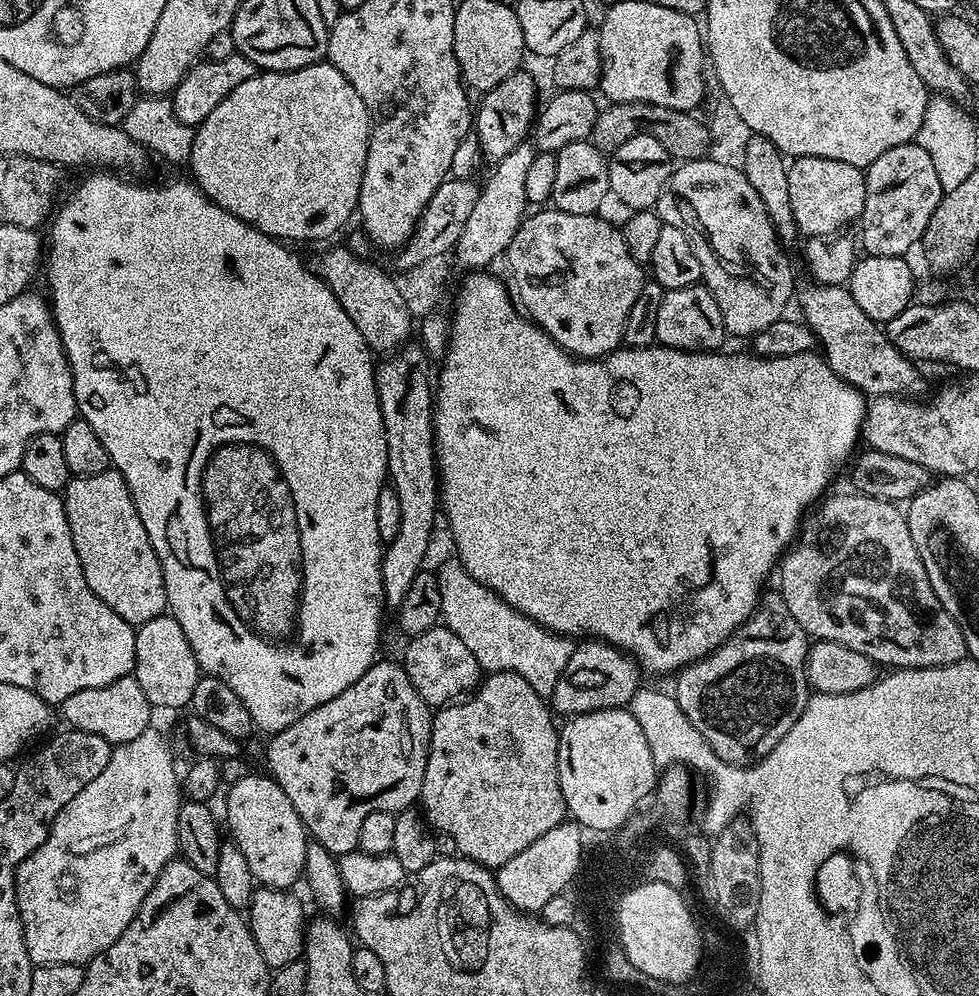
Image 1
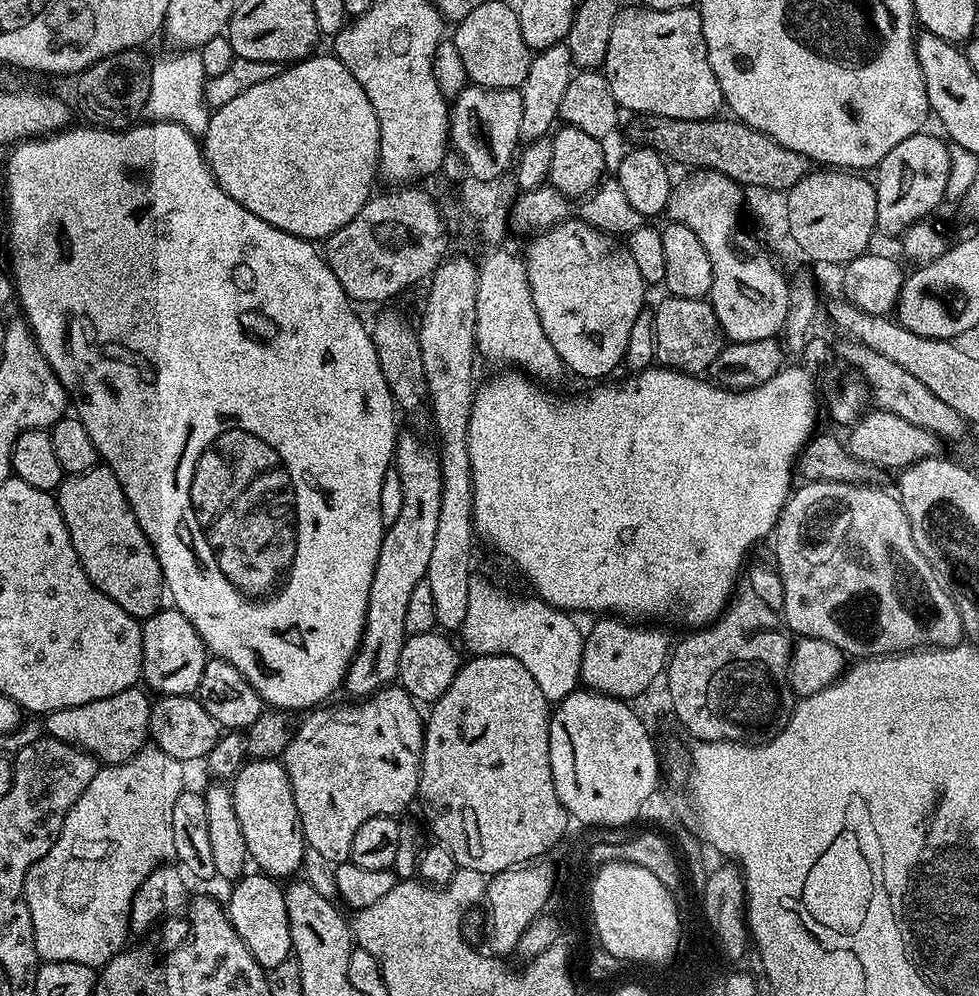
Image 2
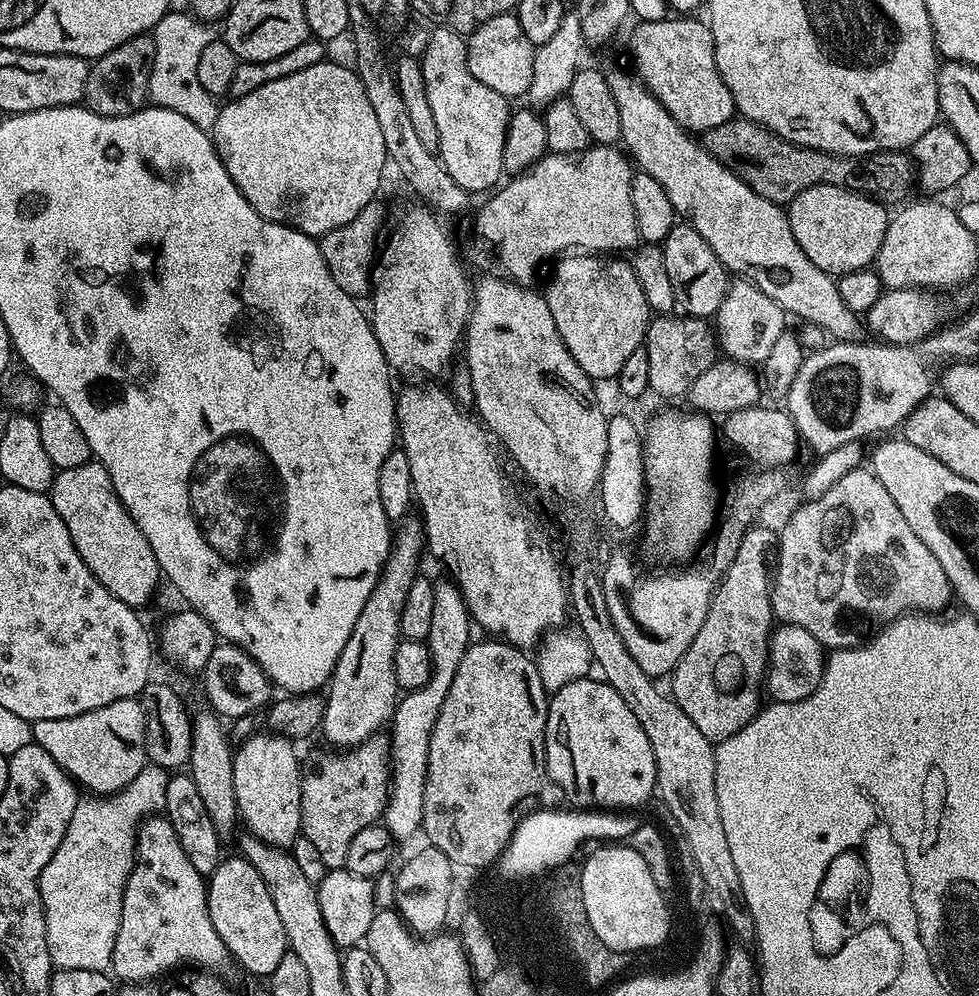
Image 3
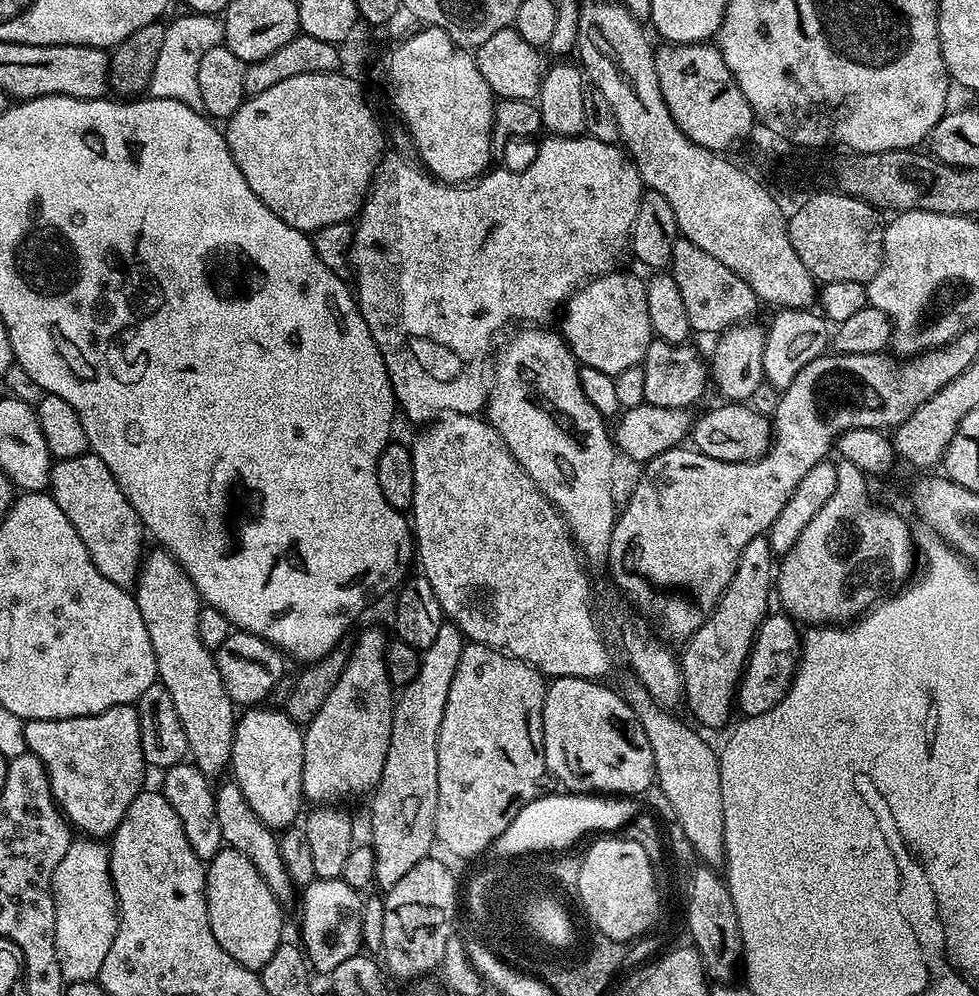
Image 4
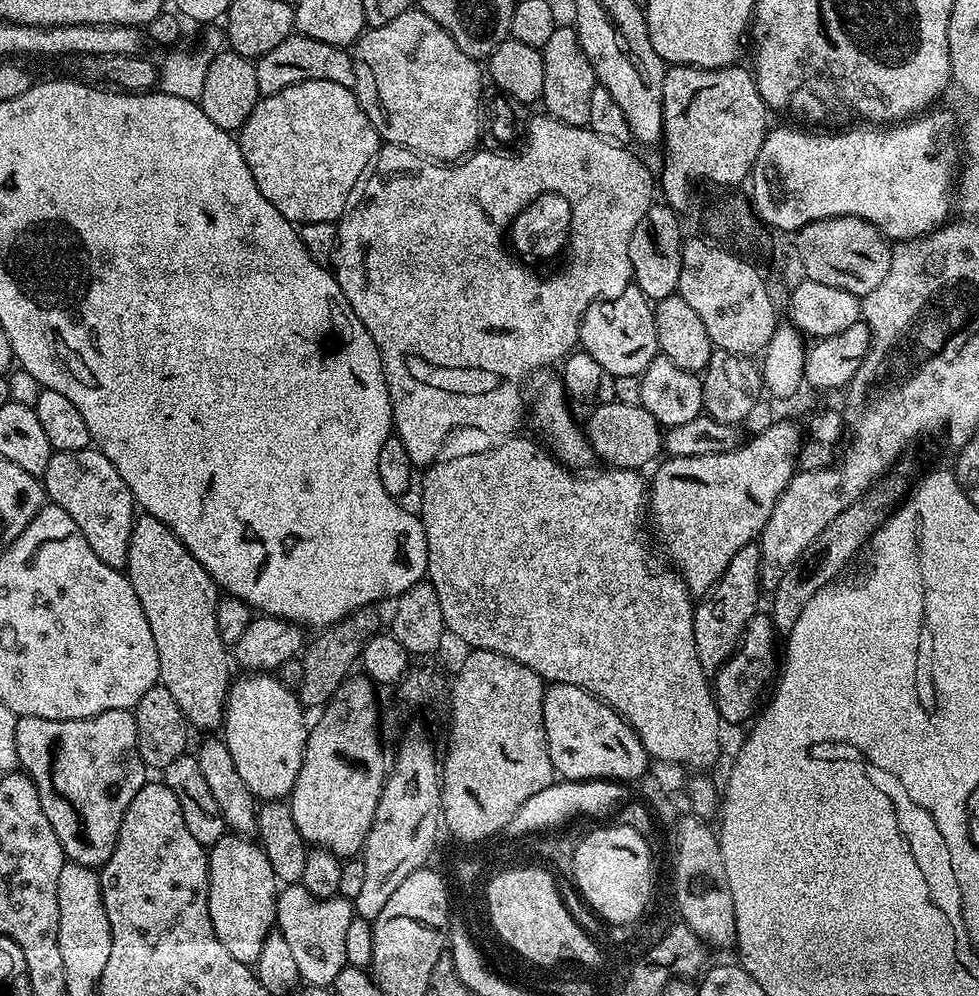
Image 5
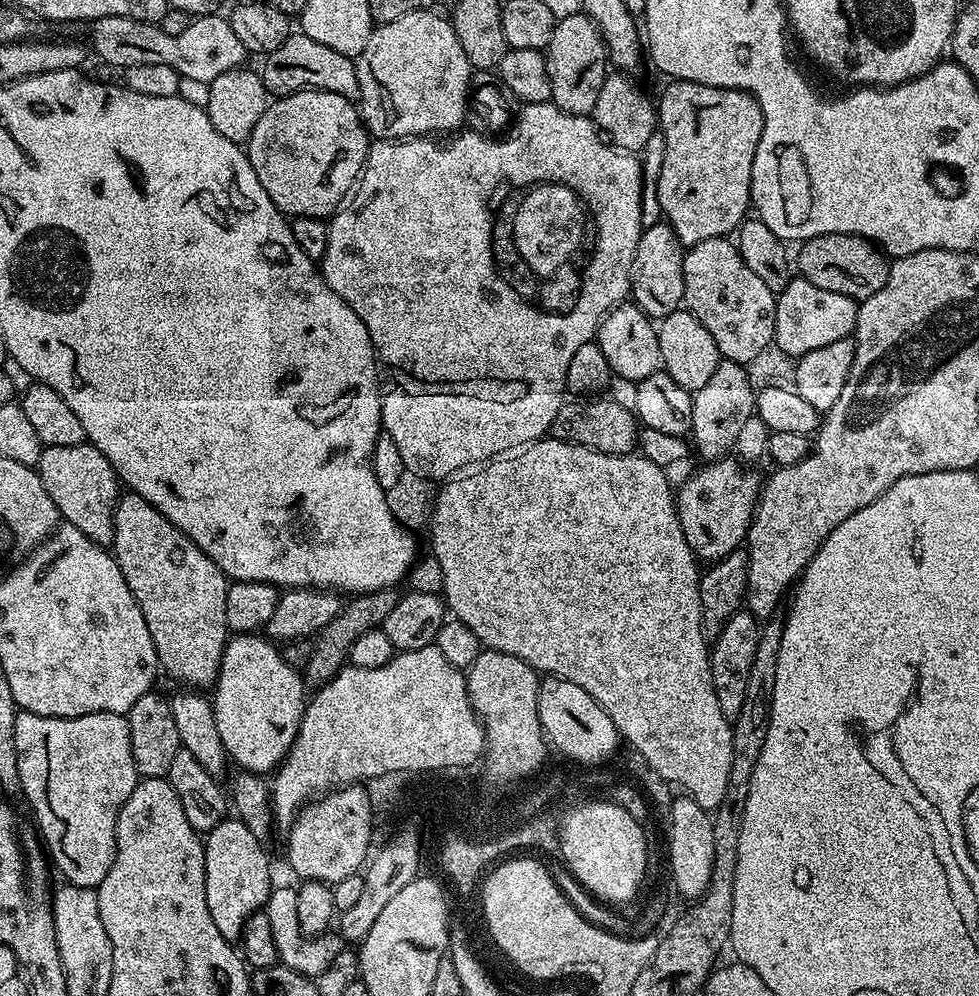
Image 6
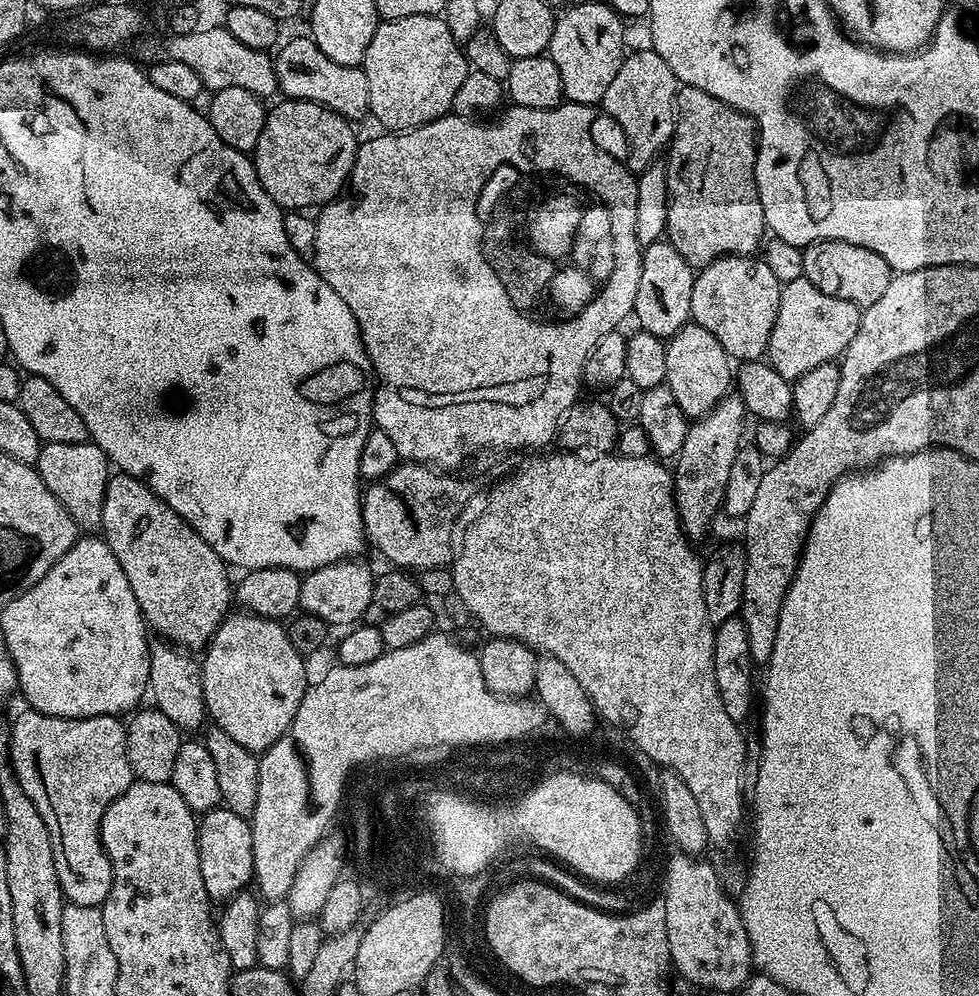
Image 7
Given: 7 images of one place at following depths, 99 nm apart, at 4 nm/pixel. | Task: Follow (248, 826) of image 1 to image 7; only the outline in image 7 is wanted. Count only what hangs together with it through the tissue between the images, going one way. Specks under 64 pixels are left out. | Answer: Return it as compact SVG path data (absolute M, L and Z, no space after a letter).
M243 610L237 613L237 616L229 614L224 617L203 653L200 677L204 707L215 727L226 730L226 734L230 734L234 742L246 746L246 750L262 754L288 732L304 693L310 687L310 679L304 673L305 657L290 644L287 627L281 621L267 620Z

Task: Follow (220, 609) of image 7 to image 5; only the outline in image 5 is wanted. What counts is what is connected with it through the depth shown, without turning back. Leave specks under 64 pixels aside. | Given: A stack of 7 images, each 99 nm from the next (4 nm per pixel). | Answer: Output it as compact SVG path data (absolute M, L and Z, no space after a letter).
M147 514L137 515L132 521L126 575L130 586L134 586L134 594L138 594L138 602L142 602L146 622L150 622L150 634L154 634L154 646L158 650L159 683L170 690L174 702L178 702L182 714L193 729L219 729L224 722L228 689L233 683L234 675L232 676L229 645L224 644L222 634L218 634L216 607L221 593L212 580L212 575L198 562L198 558L194 558L194 554L190 554L190 550L186 550L184 543L168 527L158 522L158 518Z

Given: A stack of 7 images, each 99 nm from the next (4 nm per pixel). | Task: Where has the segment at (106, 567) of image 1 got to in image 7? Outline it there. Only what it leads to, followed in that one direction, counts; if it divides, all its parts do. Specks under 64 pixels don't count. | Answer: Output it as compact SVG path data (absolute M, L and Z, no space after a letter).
M50 442L41 447L34 465L36 473L46 482L46 490L66 506L77 529L96 530L102 522L102 502L110 475L108 455L97 444L85 442Z

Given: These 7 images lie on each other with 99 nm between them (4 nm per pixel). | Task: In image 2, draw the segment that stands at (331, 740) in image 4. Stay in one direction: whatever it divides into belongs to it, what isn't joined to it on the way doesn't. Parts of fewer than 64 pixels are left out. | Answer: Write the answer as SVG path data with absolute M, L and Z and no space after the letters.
M401 431L396 438L394 471L402 478L402 514L387 525L382 538L382 550L378 550L378 566L374 566L374 582L370 582L370 602L366 610L364 633L358 650L344 675L343 691L348 691L352 698L367 698L380 688L389 687L397 679L398 658L402 658L402 646L408 636L406 630L406 606L410 603L412 591L428 575L430 553L434 550L434 533L438 531L438 510L442 506L442 482L440 481L440 460L412 432Z

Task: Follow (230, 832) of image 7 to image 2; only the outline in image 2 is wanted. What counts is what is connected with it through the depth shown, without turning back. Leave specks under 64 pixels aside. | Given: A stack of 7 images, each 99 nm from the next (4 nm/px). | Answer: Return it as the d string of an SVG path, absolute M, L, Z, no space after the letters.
M259 871L245 874L231 885L232 893L226 900L226 911L234 930L238 930L238 938L246 942L246 950L254 954L254 958L266 970L274 966L282 966L293 955L290 942L290 918L286 914L286 898L284 888L273 877Z

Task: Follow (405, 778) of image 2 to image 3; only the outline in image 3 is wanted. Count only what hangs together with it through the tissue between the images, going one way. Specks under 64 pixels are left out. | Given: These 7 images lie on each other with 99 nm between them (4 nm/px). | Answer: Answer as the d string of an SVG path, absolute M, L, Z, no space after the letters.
M384 734L371 736L355 748L328 750L313 762L309 772L307 769L300 782L300 831L318 850L325 869L344 867L346 850L354 834L383 817L391 778L390 740Z

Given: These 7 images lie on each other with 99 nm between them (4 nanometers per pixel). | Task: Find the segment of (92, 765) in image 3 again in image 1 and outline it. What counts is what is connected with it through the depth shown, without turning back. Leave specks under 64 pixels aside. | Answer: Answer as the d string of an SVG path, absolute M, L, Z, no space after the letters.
M135 675L118 678L118 682L110 682L110 686L102 686L94 690L78 690L78 694L70 694L58 706L58 712L64 715L69 729L77 732L89 732L106 738L115 746L122 742L130 742L130 738L138 738L142 730L153 723L154 709L152 703L142 694L142 686L138 686Z

